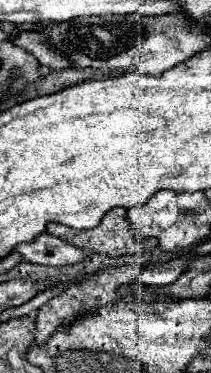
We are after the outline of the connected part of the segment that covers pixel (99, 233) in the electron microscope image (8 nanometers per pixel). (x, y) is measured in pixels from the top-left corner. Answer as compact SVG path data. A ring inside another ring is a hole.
M116 207L112 211L108 211L104 215L104 219L100 221L98 227L94 229L86 229L86 231L74 231L66 225L60 223L50 223L46 227L46 233L60 237L64 241L70 241L72 245L80 247L80 249L90 249L92 253L102 253L108 257L120 257L126 255L130 251L134 251L136 243L126 241L124 237L140 237L134 233L134 229L130 227L128 219L126 219L126 209ZM116 237L122 237L120 241Z

